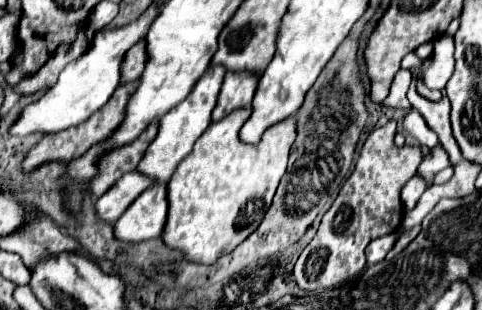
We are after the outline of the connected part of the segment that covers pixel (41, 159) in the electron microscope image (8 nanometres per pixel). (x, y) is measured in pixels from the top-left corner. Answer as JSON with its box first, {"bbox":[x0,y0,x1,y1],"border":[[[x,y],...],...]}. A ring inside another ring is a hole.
{"bbox":[21,80,139,172],"border":[[[139,80],[129,82],[129,84],[121,84],[121,86],[115,90],[115,96],[111,96],[111,100],[109,100],[103,108],[99,108],[99,112],[95,112],[95,114],[93,114],[89,120],[85,120],[83,124],[71,126],[71,128],[67,128],[67,130],[63,130],[63,132],[43,134],[43,138],[25,154],[25,160],[21,162],[21,170],[23,170],[23,172],[31,172],[31,170],[39,168],[39,166],[45,164],[45,162],[63,162],[63,164],[67,164],[67,162],[71,162],[71,160],[83,156],[83,154],[85,154],[89,148],[93,148],[95,144],[107,140],[107,138],[115,132],[115,128],[121,126],[121,122],[123,122],[123,118],[125,118],[125,112],[127,112],[127,102],[129,102],[129,98],[133,96],[133,92],[137,90],[137,86],[139,86]]]}

